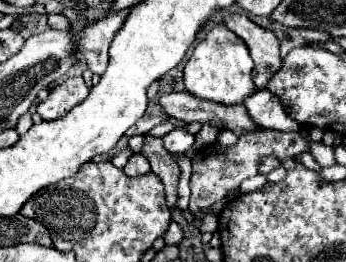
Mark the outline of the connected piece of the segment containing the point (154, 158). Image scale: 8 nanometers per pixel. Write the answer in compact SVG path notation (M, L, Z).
M145 136L145 146L141 150L141 154L149 160L151 170L163 180L165 184L165 194L167 194L167 206L171 210L177 208L177 184L179 184L179 176L181 176L181 168L179 164L171 158L171 154L163 148L161 138L151 138Z

